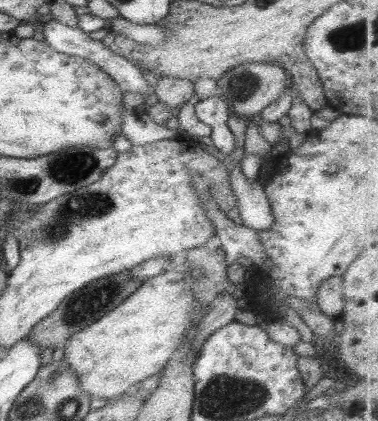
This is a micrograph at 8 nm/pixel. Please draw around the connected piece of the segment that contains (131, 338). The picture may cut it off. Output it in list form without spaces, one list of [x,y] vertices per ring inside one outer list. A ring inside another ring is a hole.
[[[169,268],[143,280],[142,284],[130,293],[117,308],[106,312],[102,318],[94,321],[90,326],[70,335],[62,344],[64,362],[76,374],[80,390],[91,398],[114,399],[120,394],[128,392],[132,386],[142,382],[146,377],[160,372],[168,362],[180,341],[184,339],[188,325],[192,323],[195,297],[190,292],[192,276],[188,272],[176,272]]]

